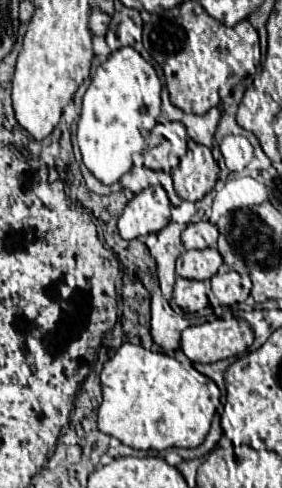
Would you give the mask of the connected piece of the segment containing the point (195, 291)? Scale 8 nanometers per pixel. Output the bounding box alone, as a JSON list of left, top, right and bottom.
[173,277,209,313]

